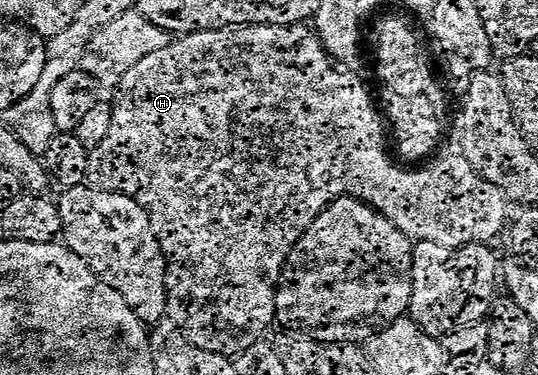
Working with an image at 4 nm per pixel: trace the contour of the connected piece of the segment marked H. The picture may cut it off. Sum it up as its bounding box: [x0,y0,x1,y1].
[87,22,506,358]

